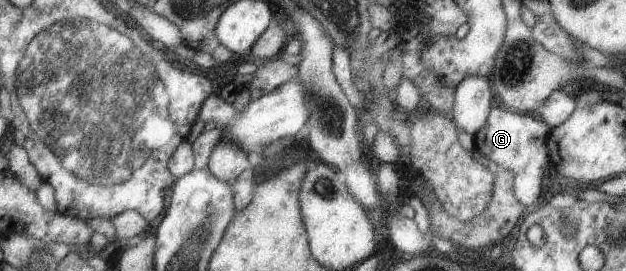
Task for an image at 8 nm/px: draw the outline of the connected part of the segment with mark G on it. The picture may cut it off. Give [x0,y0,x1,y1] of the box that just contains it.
[475,107,553,206]

